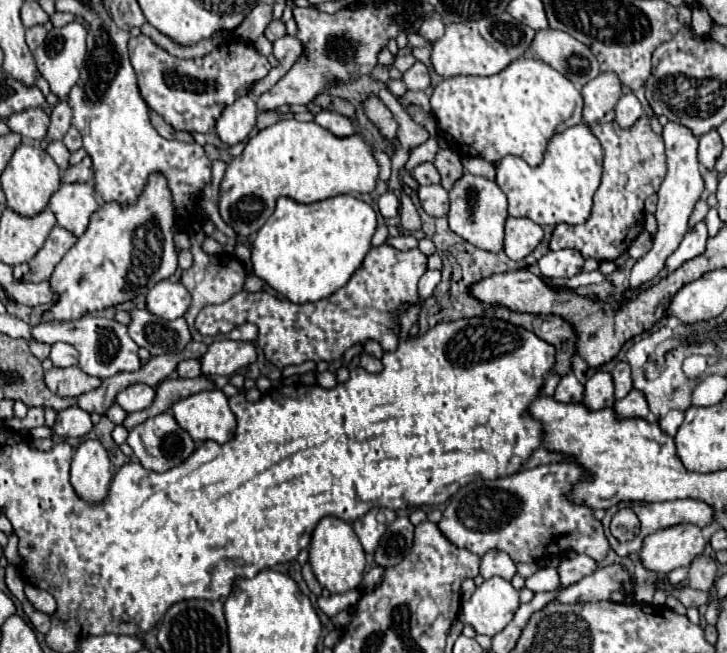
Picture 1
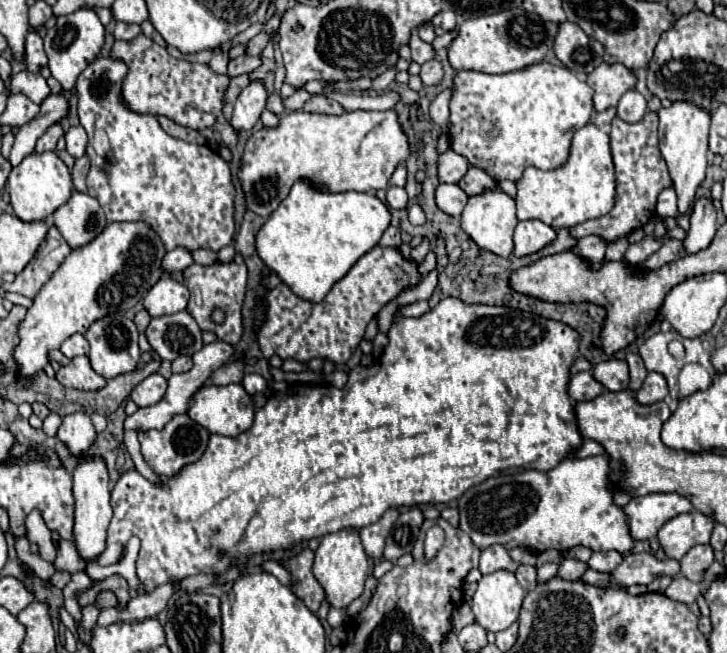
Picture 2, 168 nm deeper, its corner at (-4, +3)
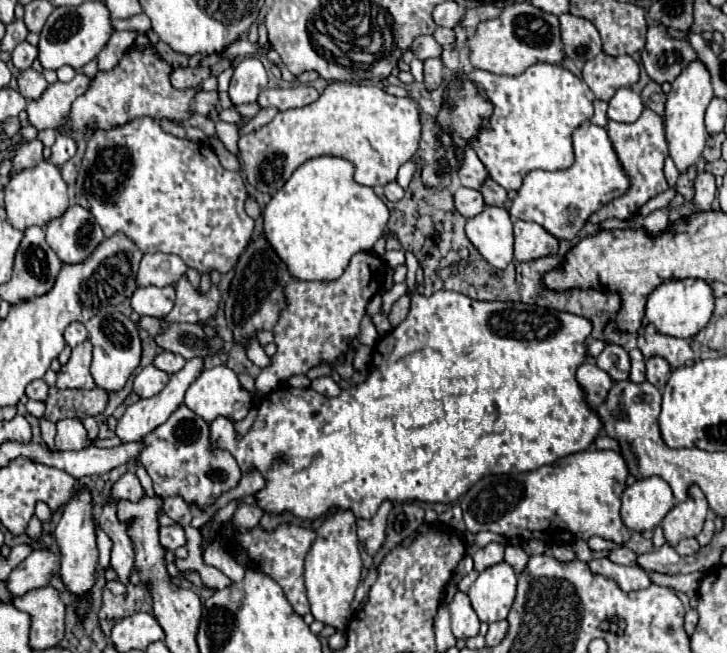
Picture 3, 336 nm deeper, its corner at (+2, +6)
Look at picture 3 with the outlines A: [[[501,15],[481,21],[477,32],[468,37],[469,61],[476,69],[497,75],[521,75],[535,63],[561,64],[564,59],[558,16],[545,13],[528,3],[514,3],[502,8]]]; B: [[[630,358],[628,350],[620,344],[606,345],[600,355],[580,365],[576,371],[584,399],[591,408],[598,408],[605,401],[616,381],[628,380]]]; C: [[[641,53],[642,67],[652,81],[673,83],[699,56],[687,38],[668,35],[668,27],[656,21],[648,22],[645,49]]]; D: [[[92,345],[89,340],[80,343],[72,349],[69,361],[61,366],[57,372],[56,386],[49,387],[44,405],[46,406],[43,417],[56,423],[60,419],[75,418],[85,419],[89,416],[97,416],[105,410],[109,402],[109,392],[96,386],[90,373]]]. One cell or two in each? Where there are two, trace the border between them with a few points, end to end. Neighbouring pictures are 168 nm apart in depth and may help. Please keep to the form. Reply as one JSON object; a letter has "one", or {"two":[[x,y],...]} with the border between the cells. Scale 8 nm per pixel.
{"A":"one","B":{"two":[[593,360],[603,371],[613,382]]},"C":"one","D":{"two":[[55,386],[59,388],[81,389],[90,389],[95,386]]}}

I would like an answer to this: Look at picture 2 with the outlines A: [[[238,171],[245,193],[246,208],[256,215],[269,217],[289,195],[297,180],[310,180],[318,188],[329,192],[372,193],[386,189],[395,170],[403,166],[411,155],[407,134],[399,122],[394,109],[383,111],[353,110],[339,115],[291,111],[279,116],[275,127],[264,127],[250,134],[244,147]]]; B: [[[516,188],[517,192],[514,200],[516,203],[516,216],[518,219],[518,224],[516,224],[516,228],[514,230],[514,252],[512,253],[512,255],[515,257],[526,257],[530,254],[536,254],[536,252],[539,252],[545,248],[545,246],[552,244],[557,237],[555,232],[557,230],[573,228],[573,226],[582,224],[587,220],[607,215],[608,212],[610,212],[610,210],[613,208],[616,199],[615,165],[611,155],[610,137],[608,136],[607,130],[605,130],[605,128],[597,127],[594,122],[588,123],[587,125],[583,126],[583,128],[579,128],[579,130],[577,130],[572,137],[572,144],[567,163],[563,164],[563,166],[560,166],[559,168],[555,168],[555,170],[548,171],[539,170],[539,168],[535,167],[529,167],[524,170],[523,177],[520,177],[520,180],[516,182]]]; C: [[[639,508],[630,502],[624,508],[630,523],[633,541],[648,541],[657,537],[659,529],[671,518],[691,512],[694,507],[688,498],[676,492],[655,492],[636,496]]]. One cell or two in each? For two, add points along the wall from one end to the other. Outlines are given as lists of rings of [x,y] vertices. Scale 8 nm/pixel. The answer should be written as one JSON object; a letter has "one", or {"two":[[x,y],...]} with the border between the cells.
{"A":"one","B":{"two":[[518,221],[530,218],[540,219],[555,230]]},"C":"one"}

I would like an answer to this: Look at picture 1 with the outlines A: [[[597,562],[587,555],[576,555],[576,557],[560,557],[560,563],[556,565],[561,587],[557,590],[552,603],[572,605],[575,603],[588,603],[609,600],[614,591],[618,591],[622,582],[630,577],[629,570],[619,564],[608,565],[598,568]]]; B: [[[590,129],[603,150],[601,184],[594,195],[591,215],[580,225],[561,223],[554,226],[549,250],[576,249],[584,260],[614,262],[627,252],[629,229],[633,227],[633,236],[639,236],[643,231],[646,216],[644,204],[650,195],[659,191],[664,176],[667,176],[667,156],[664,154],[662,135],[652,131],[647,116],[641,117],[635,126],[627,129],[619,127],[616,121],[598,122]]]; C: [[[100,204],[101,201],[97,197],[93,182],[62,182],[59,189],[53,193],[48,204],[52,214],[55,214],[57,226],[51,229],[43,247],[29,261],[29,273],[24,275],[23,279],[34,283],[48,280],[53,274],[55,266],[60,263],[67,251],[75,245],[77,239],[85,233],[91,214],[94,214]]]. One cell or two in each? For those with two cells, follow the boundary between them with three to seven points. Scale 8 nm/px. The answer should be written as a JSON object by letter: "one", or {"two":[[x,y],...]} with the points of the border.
{"A":{"two":[[597,567],[591,574],[586,574],[577,582],[561,587]]},"B":"one","C":{"two":[[57,225],[59,224],[66,228],[77,238]]}}

